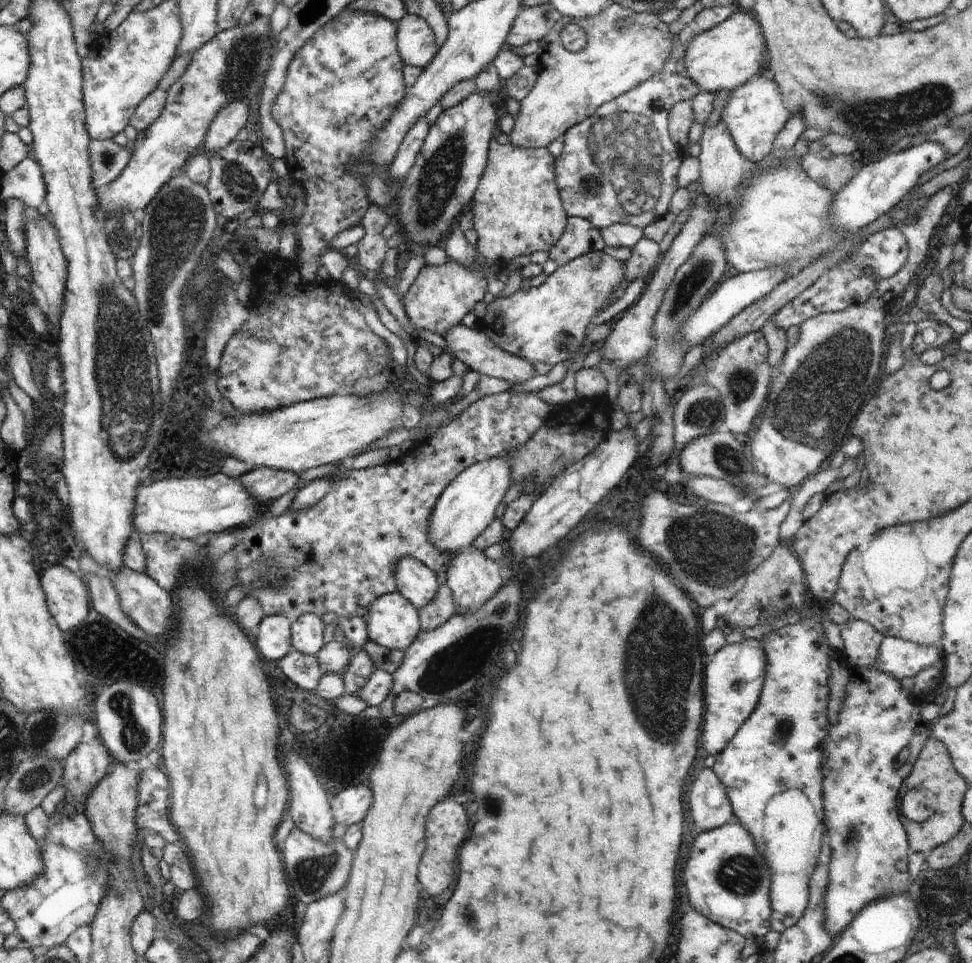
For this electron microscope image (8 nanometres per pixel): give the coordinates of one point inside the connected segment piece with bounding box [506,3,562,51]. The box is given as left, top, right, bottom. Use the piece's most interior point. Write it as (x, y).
(533, 23)

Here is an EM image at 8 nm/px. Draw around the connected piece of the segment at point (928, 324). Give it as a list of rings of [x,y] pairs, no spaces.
[[[926,319],[916,326],[917,334],[910,347],[919,356],[928,348],[944,348],[954,336],[954,329],[946,323]]]

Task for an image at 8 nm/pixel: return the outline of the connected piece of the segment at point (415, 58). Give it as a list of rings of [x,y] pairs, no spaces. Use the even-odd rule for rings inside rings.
[[[407,13],[397,23],[397,49],[406,65],[423,69],[435,56],[437,45],[433,30],[419,16]]]

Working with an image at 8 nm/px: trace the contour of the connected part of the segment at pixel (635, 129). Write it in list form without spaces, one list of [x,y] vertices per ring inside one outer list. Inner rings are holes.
[[[667,68],[660,74],[652,77],[649,81],[639,84],[635,89],[629,90],[621,94],[618,98],[604,103],[590,118],[584,119],[580,124],[569,128],[564,136],[562,136],[562,141],[564,142],[563,150],[560,156],[555,159],[555,179],[567,216],[582,217],[600,230],[618,223],[628,223],[643,230],[646,226],[654,224],[662,216],[666,216],[666,213],[669,212],[668,204],[670,204],[672,194],[678,189],[677,176],[679,174],[679,166],[682,164],[684,158],[683,148],[675,145],[669,135],[669,112],[676,103],[691,101],[699,92],[700,87],[692,79],[688,78],[688,75],[674,73],[671,68]]]

